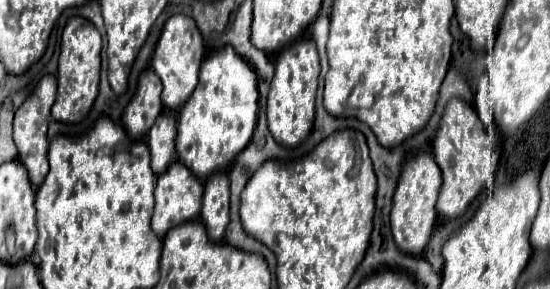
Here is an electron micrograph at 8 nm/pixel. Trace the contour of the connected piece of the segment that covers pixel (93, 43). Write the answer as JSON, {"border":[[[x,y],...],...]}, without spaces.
{"border":[[[73,16],[67,20],[61,40],[61,56],[59,56],[59,88],[57,100],[53,104],[51,116],[57,122],[77,124],[87,118],[97,92],[99,92],[99,70],[101,70],[101,34],[99,30],[85,18]]]}

